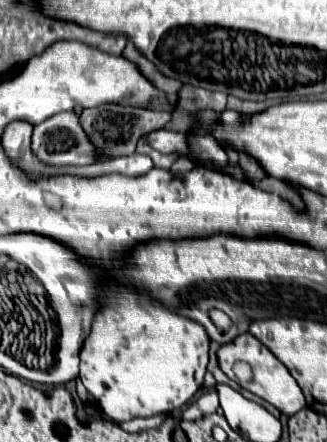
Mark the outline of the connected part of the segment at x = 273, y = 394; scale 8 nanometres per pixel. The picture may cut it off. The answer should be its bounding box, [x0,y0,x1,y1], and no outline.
[218,333,306,415]

